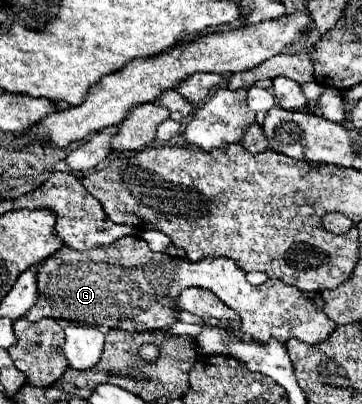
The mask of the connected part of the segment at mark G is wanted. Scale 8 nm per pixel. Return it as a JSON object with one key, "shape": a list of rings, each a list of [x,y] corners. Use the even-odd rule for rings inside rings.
{"shape":[[[124,236],[88,252],[62,246],[38,264],[36,282],[38,302],[26,314],[30,322],[40,318],[64,318],[128,332],[158,330],[158,326],[166,330],[178,322],[178,294],[188,286],[200,286],[230,306],[240,316],[240,330],[250,334],[256,342],[276,338],[286,344],[290,338],[298,338],[306,344],[318,344],[336,328],[336,322],[324,314],[324,300],[318,292],[302,292],[270,278],[262,286],[252,286],[244,270],[230,258],[206,256],[198,262],[190,262],[188,258],[178,260],[162,252],[152,252],[140,236]],[[158,302],[160,314],[156,312]],[[158,318],[160,324],[150,322]]]}

